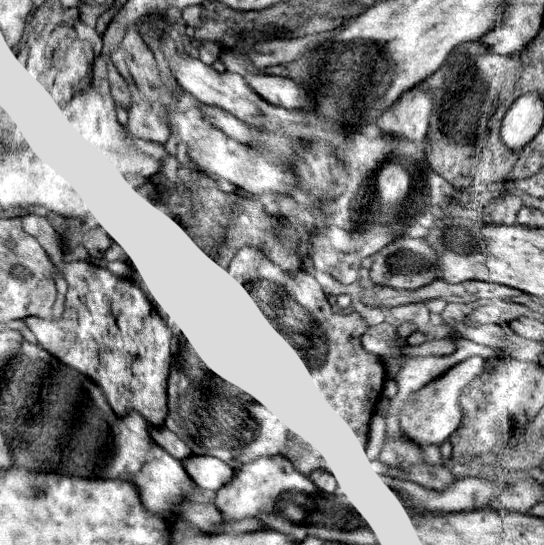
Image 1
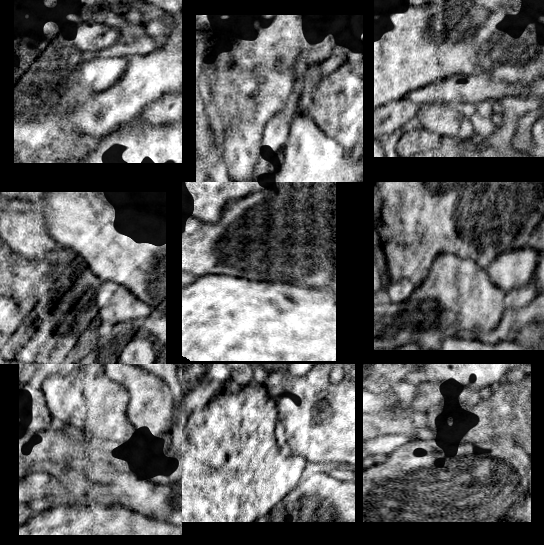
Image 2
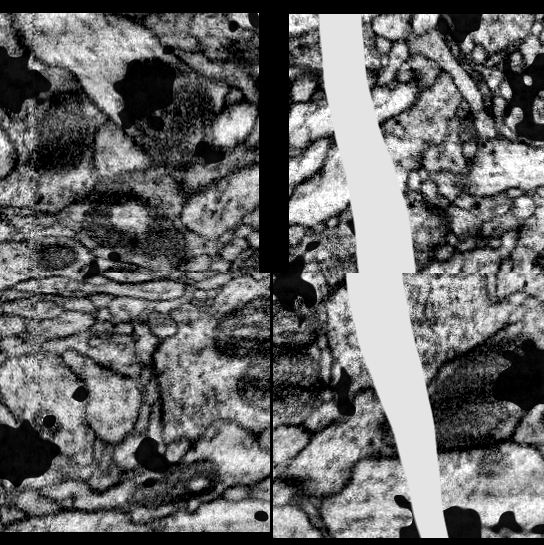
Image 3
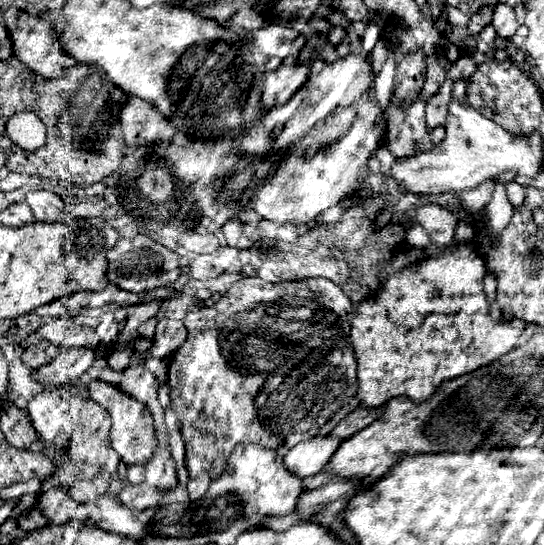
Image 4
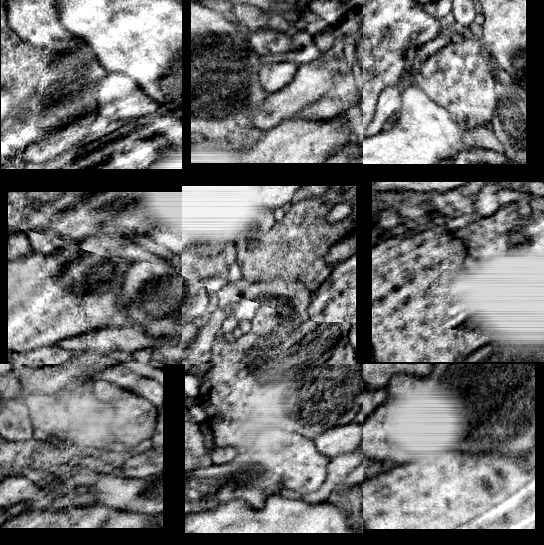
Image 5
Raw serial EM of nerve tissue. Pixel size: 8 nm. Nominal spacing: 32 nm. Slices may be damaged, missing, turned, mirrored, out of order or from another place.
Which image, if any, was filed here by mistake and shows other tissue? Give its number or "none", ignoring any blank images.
none

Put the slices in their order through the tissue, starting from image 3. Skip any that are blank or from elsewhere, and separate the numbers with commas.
3, 1, 4, 2, 5

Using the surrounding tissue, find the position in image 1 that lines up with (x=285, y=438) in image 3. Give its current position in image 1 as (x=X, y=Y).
(x=209, y=467)

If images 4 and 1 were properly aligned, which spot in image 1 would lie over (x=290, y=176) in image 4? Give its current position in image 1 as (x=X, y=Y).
(x=262, y=156)

